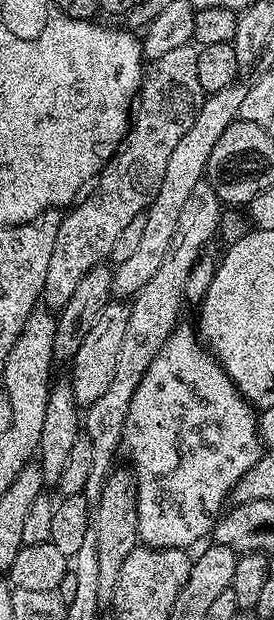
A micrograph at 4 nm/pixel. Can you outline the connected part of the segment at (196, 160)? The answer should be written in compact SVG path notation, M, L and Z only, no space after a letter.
M237 81L218 93L208 95L201 107L196 110L194 125L190 125L190 129L186 129L186 134L178 140L178 146L174 148L174 154L166 164L166 174L162 177L162 186L158 188L158 197L154 197L143 216L144 228L140 231L140 240L137 241L136 248L120 264L115 264L112 273L113 296L136 295L142 289L142 285L146 285L146 281L150 281L150 277L158 273L158 265L162 265L162 257L166 257L166 249L170 249L174 229L178 229L178 217L190 197L190 189L194 189L194 185L198 185L205 178L210 153L214 150L214 145L218 145L218 137L222 137L222 133L226 133L230 124L236 122L247 92L247 86Z

